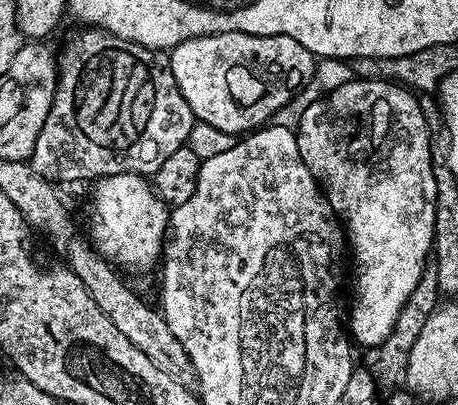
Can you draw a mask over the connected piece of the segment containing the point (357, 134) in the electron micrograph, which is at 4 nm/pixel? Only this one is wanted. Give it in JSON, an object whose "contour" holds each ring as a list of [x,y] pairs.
{"contour":[[[354,78],[347,86],[339,86],[339,90],[307,106],[295,129],[299,154],[321,185],[347,237],[351,264],[354,264],[351,268],[354,300],[353,309],[347,312],[347,331],[365,350],[391,334],[399,312],[415,290],[425,263],[434,251],[436,184],[427,122],[417,96],[397,84]]]}

